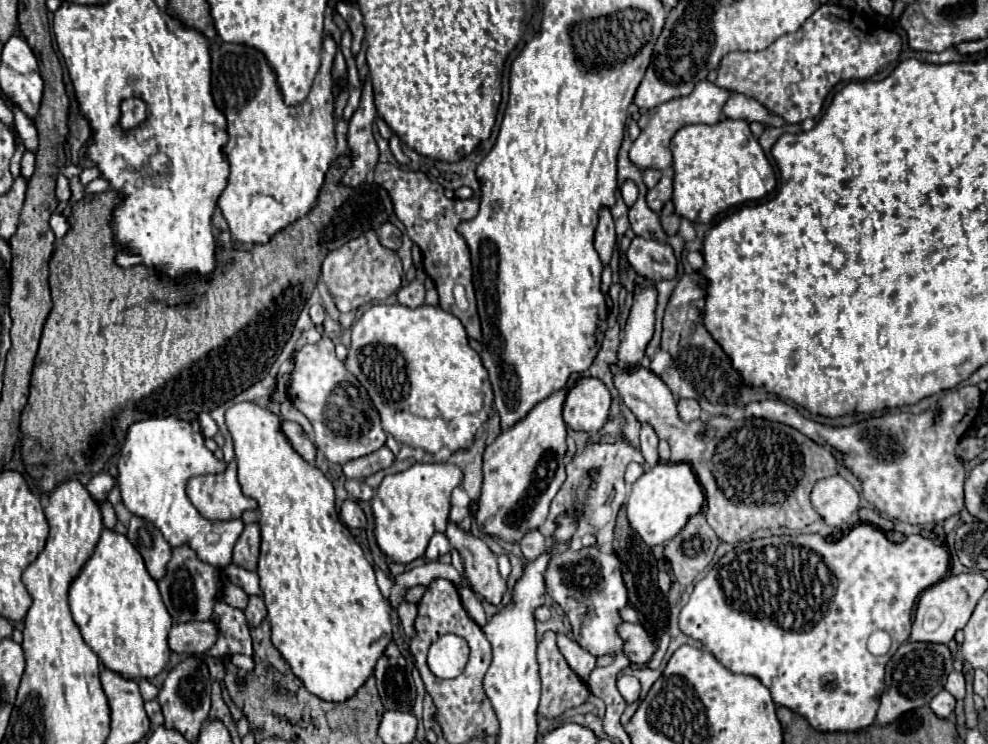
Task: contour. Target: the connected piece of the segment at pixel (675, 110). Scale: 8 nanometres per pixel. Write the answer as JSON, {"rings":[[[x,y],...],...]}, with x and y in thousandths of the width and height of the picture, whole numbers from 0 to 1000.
{"rings":[[[710,109],[705,112],[703,122],[697,125],[695,130],[687,130],[687,133],[679,133],[663,147],[659,147],[657,152],[649,155],[647,160],[647,171],[649,171],[649,181],[641,190],[639,203],[637,203],[637,214],[643,224],[647,224],[649,230],[653,227],[667,227],[673,230],[681,222],[681,211],[677,203],[677,190],[679,184],[693,168],[701,168],[701,165],[716,165],[722,168],[730,160],[730,144],[734,141],[734,136],[738,133],[740,122],[738,120],[730,120],[724,112],[718,109]]]}

